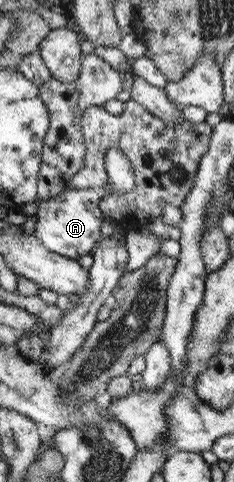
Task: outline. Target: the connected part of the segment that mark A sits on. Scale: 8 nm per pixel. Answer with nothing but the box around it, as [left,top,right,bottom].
[36,188,106,260]

